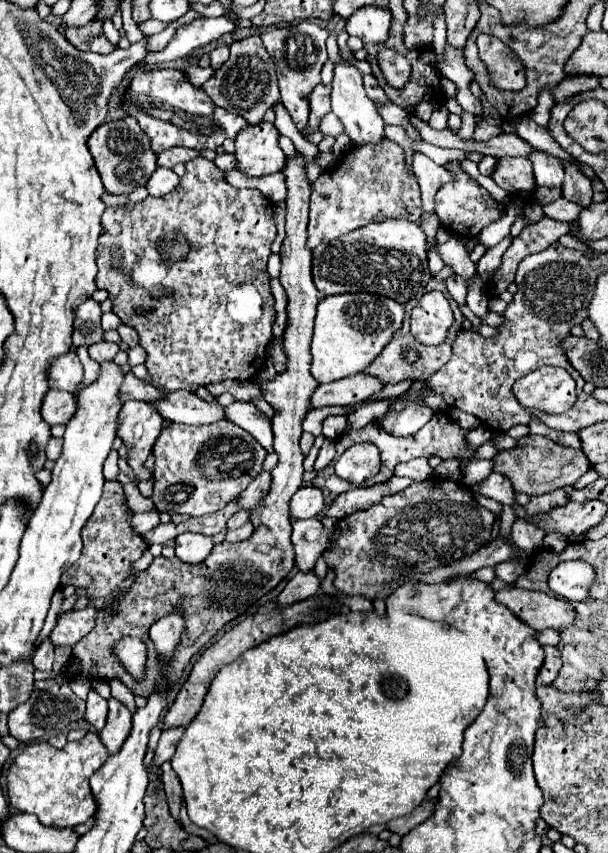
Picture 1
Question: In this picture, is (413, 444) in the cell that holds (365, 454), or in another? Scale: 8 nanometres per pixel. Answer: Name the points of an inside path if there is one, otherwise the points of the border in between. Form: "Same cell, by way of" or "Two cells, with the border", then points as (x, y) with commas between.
Two cells, with the border (337, 460), (344, 454), (346, 449), (360, 443), (372, 444), (377, 447), (377, 452), (380, 452), (381, 459), (379, 473), (360, 486)

